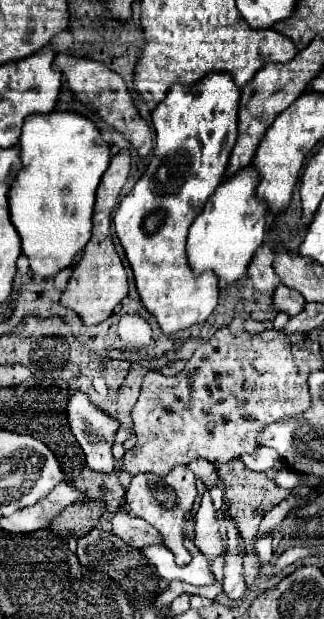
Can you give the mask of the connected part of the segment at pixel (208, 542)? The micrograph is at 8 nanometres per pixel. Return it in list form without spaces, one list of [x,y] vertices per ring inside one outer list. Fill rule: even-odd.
[[[208,492],[202,496],[200,508],[196,512],[196,522],[198,522],[198,526],[196,526],[194,544],[204,552],[204,556],[212,564],[212,560],[224,550],[224,546],[222,546],[222,540],[220,540],[220,534],[218,534],[216,510],[212,506],[212,500],[210,500]]]

